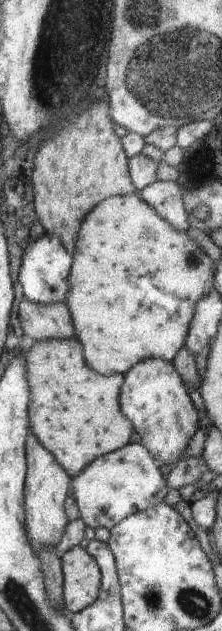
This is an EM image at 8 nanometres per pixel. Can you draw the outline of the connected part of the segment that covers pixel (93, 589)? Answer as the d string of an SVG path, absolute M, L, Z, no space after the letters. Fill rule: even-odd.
M80 545L63 554L61 565L64 608L72 614L80 612L98 598L101 585L99 566Z

